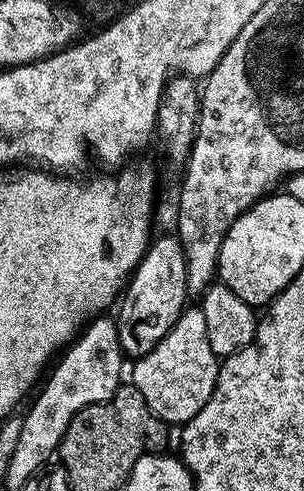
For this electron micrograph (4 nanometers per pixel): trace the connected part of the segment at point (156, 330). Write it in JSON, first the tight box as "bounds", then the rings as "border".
{"bounds":[115,235,188,357],"border":[[[176,235],[161,236],[158,240],[156,237],[146,250],[145,257],[139,261],[129,277],[116,309],[118,312],[115,312],[121,351],[126,357],[145,356],[151,350],[155,350],[155,346],[163,342],[171,326],[175,326],[175,322],[185,311],[188,296],[185,247]]]}

